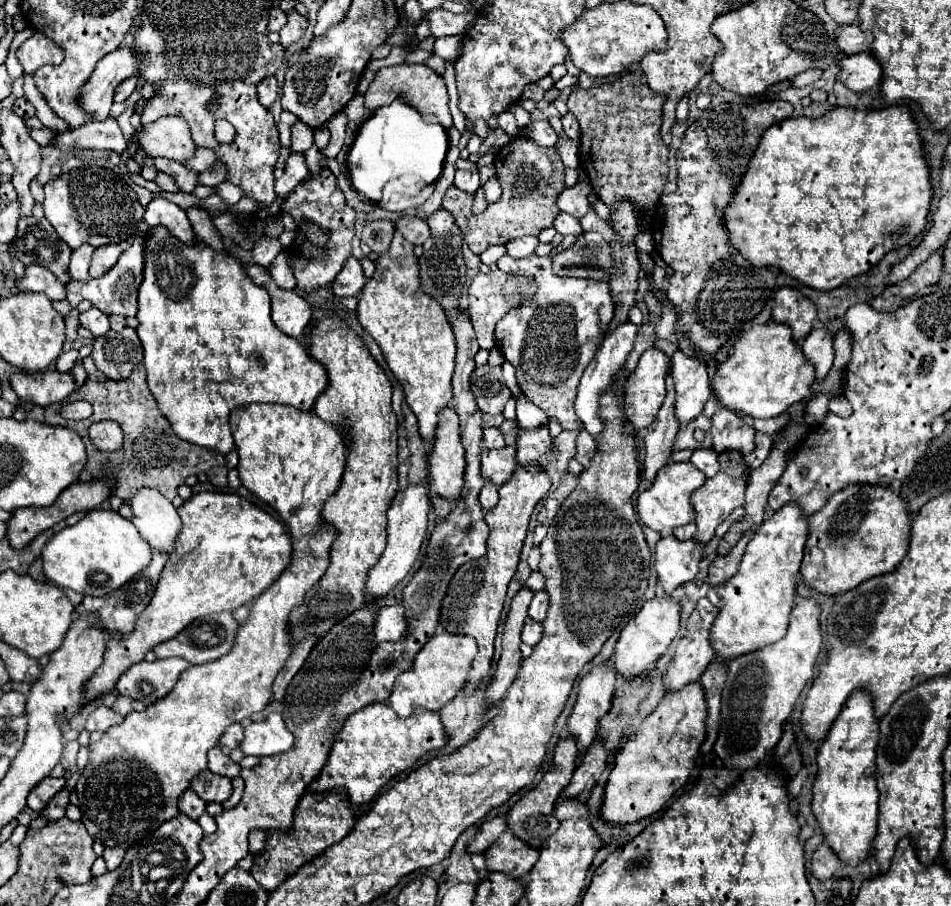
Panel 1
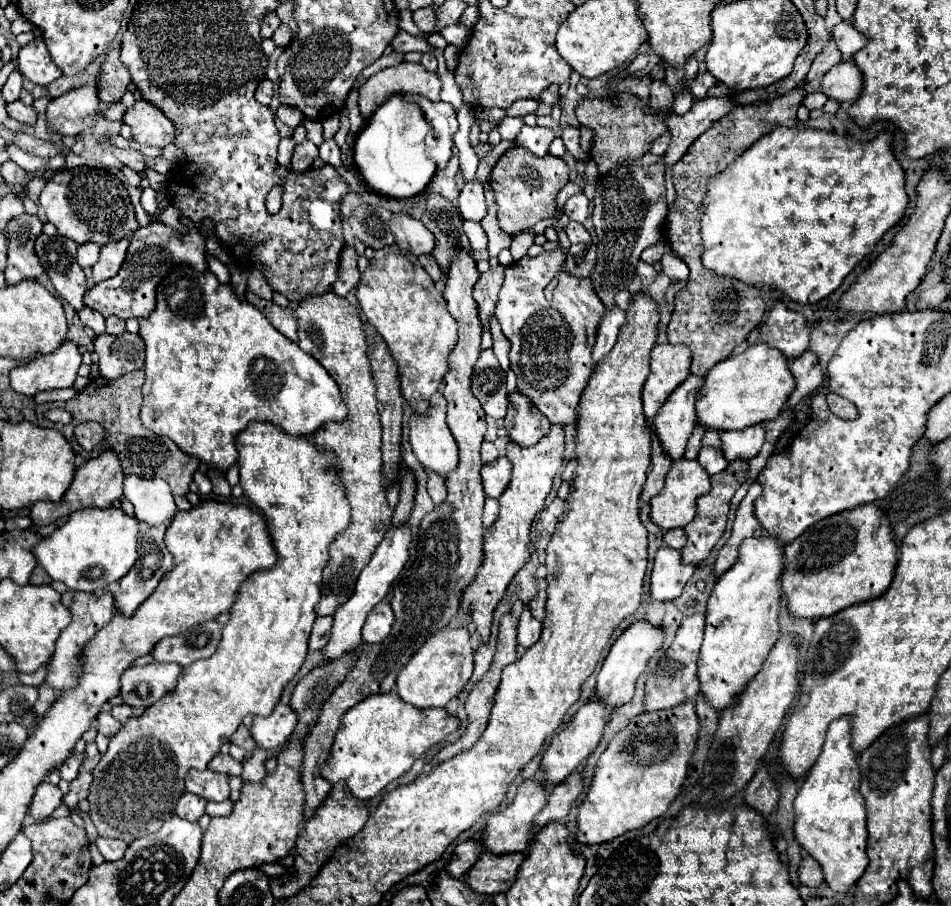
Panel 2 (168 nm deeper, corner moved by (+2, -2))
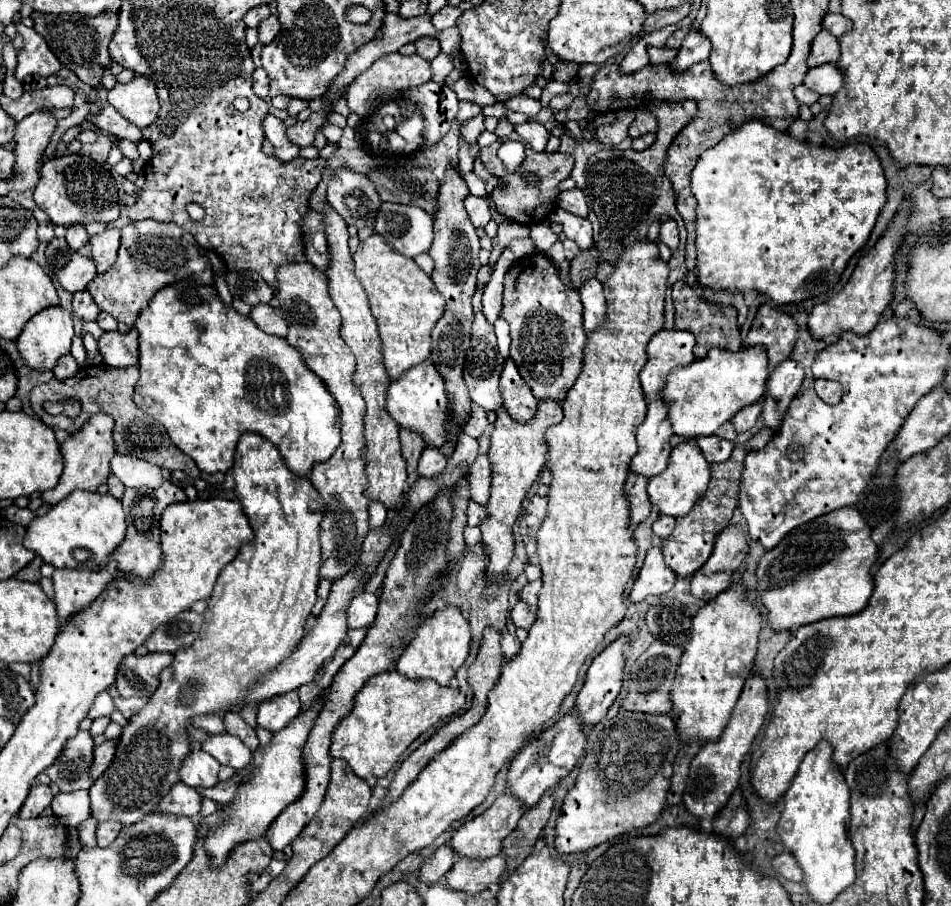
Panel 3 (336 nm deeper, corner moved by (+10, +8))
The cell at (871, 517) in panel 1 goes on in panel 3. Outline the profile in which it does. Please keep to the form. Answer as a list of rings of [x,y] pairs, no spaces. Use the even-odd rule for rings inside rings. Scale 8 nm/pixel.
[[[839,508],[825,516],[791,530],[773,550],[765,552],[757,566],[757,598],[769,610],[769,626],[775,630],[797,630],[803,624],[831,616],[849,616],[861,612],[873,594],[873,566],[879,558],[879,546],[871,540],[871,528],[857,508]]]

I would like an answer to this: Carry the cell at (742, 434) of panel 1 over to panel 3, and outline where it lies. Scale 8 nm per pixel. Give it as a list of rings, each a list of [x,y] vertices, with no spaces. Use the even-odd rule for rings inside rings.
[[[757,402],[757,404],[753,404],[753,406],[747,406],[745,410],[739,410],[739,412],[731,418],[731,424],[735,426],[735,430],[737,430],[739,434],[743,434],[743,432],[751,430],[751,428],[757,424],[759,414],[761,414],[761,404]]]

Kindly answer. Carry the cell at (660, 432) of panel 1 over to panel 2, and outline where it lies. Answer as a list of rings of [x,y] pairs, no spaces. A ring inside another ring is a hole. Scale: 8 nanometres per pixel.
[[[653,440],[651,464],[647,468],[647,482],[645,482],[643,492],[641,492],[643,504],[649,504],[649,500],[661,492],[663,480],[665,480],[669,468],[671,468],[671,460],[665,460],[665,456],[661,456],[661,448],[657,448],[657,440]]]

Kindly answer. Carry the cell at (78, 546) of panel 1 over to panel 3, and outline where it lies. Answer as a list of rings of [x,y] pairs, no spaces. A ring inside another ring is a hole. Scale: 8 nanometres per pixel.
[[[75,490],[65,500],[55,504],[45,516],[37,516],[27,526],[23,546],[33,550],[43,558],[43,562],[59,570],[97,570],[105,564],[107,556],[111,556],[113,550],[123,542],[125,528],[125,512],[117,498],[113,498],[111,494]]]

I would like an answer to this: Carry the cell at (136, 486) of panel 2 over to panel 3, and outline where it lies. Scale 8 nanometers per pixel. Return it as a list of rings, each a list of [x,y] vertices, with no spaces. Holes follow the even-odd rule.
[[[115,454],[111,460],[111,472],[133,490],[157,490],[163,482],[163,470],[159,466],[133,456]]]

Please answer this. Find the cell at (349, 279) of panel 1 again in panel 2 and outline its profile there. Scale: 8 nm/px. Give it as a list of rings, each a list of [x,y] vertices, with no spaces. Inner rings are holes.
[[[345,244],[339,256],[339,278],[333,284],[333,292],[337,296],[347,296],[357,288],[359,278],[361,274],[357,270],[357,252],[351,244]]]

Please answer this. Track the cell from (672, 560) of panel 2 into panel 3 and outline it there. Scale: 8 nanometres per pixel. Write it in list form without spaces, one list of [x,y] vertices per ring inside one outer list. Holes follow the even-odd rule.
[[[651,548],[647,552],[647,558],[643,562],[643,568],[635,580],[635,586],[633,586],[629,598],[633,602],[641,602],[647,596],[665,594],[673,588],[675,578],[677,576],[673,574],[673,570],[669,570],[669,566],[665,566],[665,562],[663,562],[661,548]]]

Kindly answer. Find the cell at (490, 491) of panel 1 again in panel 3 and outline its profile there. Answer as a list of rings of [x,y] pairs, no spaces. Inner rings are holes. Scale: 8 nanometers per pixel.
[[[469,500],[469,508],[467,508],[467,524],[469,526],[479,526],[485,520],[485,506]]]

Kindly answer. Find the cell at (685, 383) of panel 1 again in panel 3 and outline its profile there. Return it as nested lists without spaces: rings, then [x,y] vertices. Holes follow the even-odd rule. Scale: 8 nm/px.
[[[657,396],[649,402],[647,418],[637,430],[637,454],[631,460],[631,470],[645,474],[649,478],[661,474],[667,468],[667,460],[671,454],[671,436],[673,430],[669,426],[669,406],[665,400]]]

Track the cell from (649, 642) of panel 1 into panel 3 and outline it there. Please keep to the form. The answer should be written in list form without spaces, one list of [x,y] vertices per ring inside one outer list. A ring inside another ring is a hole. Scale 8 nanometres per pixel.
[[[619,636],[615,642],[611,642],[601,654],[597,654],[587,670],[587,678],[585,678],[585,684],[577,696],[577,712],[579,712],[579,718],[583,720],[585,726],[589,724],[597,724],[605,718],[609,706],[615,702],[615,698],[619,696],[619,690],[621,690],[621,682],[623,682],[623,668],[625,668],[625,650],[627,646],[631,644],[631,640],[627,636]]]

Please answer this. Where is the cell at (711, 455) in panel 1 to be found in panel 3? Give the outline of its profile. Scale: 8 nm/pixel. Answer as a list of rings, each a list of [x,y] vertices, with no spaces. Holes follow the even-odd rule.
[[[711,436],[711,438],[697,438],[695,440],[697,446],[703,450],[705,460],[709,464],[713,462],[725,462],[733,450],[733,444],[729,440],[723,440],[719,436]]]

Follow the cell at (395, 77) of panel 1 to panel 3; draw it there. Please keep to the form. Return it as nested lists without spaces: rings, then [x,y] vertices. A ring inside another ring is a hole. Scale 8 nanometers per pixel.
[[[387,54],[381,56],[379,60],[375,60],[363,74],[359,74],[347,88],[347,104],[349,110],[359,114],[363,120],[371,118],[371,112],[375,110],[375,106],[393,94],[399,94],[401,90],[413,88],[417,84],[425,84],[431,80],[431,66],[427,60],[423,60],[421,56],[413,54],[413,56],[403,56],[403,54]]]

